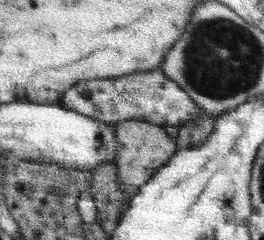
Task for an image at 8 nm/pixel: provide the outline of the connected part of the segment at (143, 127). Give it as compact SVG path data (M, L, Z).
M129 120L117 123L116 132L119 151L117 153L117 176L120 190L128 197L134 196L147 184L154 173L162 168L176 153L174 141L152 122Z

